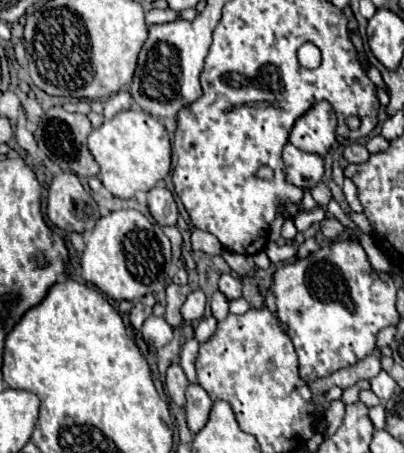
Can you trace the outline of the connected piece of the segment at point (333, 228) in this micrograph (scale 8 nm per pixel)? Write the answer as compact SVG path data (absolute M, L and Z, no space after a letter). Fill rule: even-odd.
M324 219L320 223L320 229L322 229L322 233L324 233L326 239L338 239L338 237L344 235L344 227L336 219Z

